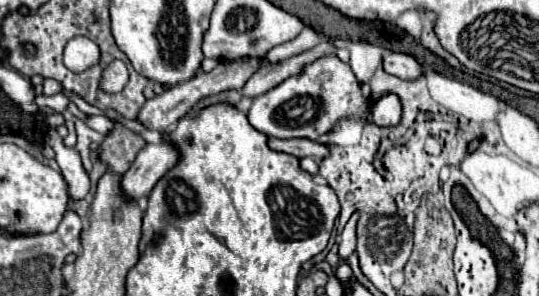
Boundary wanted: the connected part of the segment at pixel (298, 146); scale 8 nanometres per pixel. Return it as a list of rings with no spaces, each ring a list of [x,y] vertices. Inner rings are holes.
[[[269,137],[269,145],[271,149],[279,149],[285,153],[291,153],[295,157],[313,157],[315,161],[321,161],[329,155],[329,147],[319,143],[319,141],[311,141],[311,139],[271,139]]]

